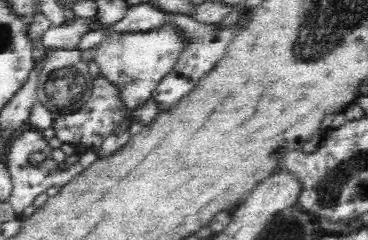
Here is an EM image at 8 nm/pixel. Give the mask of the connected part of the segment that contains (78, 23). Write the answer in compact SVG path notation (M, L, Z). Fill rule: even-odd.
M95 16L88 19L76 17L72 21L65 21L61 26L51 25L41 34L39 46L46 52L77 49L81 36L88 31L87 24L94 21L97 21Z

